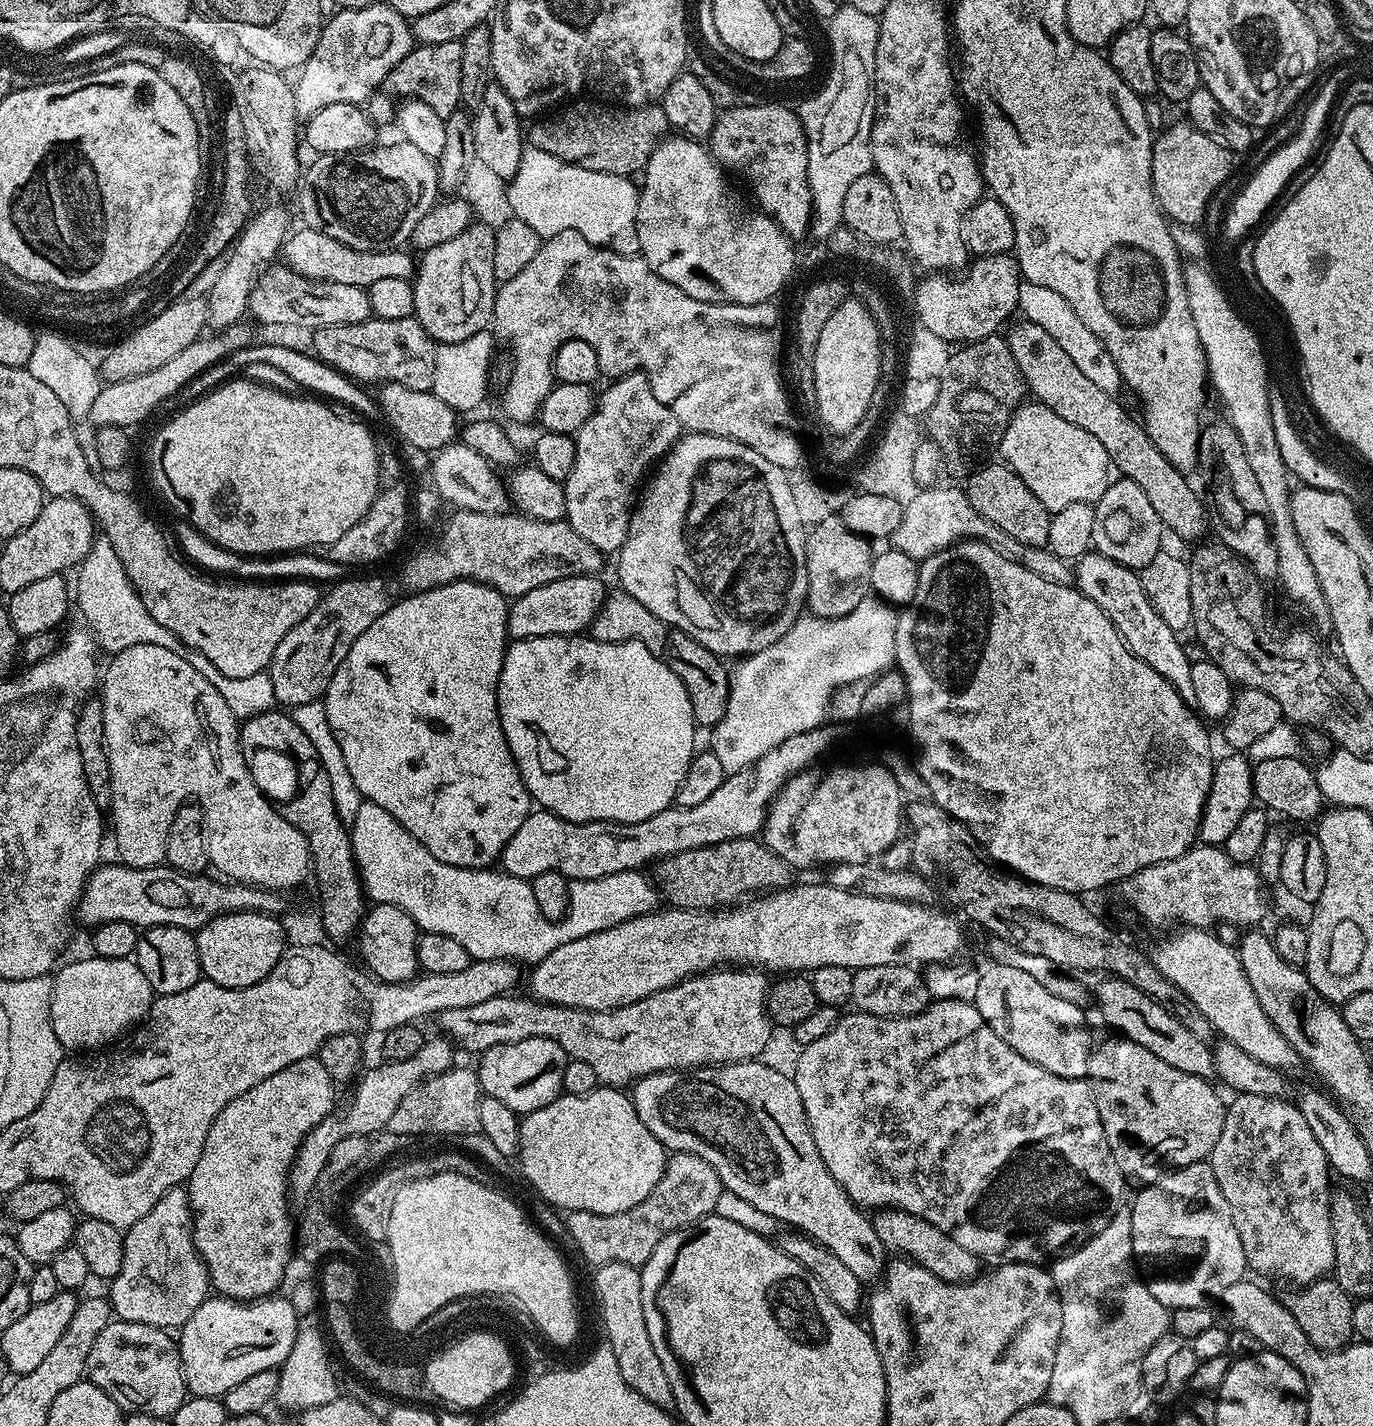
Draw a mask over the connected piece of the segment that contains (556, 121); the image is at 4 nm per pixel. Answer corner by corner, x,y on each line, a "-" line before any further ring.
584,102
581,108
568,108
565,112
557,111
553,120
540,118
535,121
532,129
527,129
526,140
531,147
544,150
548,154
556,155
564,163
577,164
586,170
601,171
602,174
618,174
629,178
643,173
648,165
650,154
665,136
669,135
670,125
663,107
659,103
647,105
643,108
627,106
609,106
604,102

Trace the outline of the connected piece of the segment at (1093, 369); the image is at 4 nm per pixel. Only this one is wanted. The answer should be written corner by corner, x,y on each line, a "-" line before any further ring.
1024,282
1018,290
1018,302
1020,303
1019,315
1025,321
1042,326
1042,329
1046,330
1062,346
1062,349
1070,354
1071,361
1078,366
1078,370
1082,370
1082,374
1086,374
1086,378
1090,378
1090,382
1094,382
1101,390
1113,394
1119,393
1119,388
1122,388
1120,371
1114,358
1110,356
1110,350
1102,346
1098,334
1094,334
1094,330
1090,330
1090,326
1086,326
1086,322
1078,318
1074,306
1070,306
1070,302
1062,298
1062,294
1048,289
1047,286

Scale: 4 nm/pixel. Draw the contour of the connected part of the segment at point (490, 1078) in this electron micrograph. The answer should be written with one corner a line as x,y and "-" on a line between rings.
541,1036
494,1046
479,1057
478,1075
483,1095
506,1102
506,1106
518,1114
538,1110
557,1100
564,1092
563,1072
569,1059
558,1042

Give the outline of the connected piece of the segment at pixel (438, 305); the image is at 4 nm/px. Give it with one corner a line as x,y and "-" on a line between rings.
479,222
462,234
434,246
419,257
414,268
414,319
437,344
466,342
491,325
498,281
494,274
496,229

